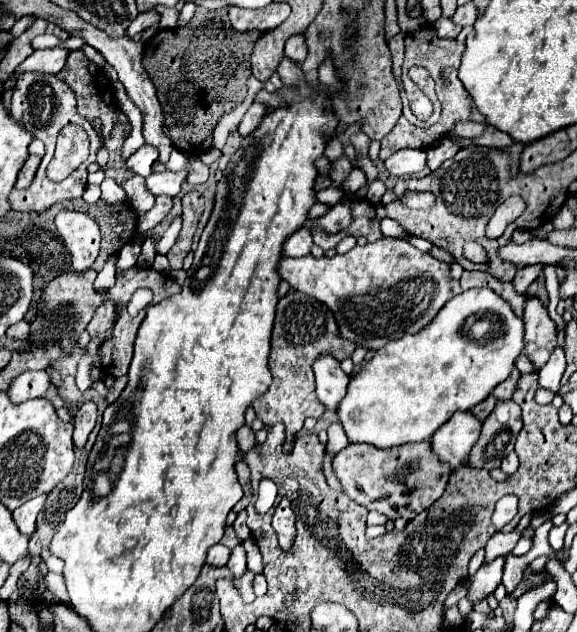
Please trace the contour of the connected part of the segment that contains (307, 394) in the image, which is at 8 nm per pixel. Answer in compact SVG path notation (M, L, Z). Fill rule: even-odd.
M296 290L280 298L276 308L272 352L270 352L270 370L274 380L270 384L270 390L262 394L258 400L254 400L252 406L256 410L256 416L266 426L274 426L278 422L286 426L286 440L284 440L286 452L290 452L290 448L294 446L294 438L302 430L304 420L308 416L318 418L324 412L324 406L318 402L314 392L312 364L324 354L332 354L336 360L346 360L352 356L354 350L356 350L356 344L340 336L334 314L322 302ZM302 410L308 410L308 412L302 412ZM312 410L318 410L318 412L312 412Z

